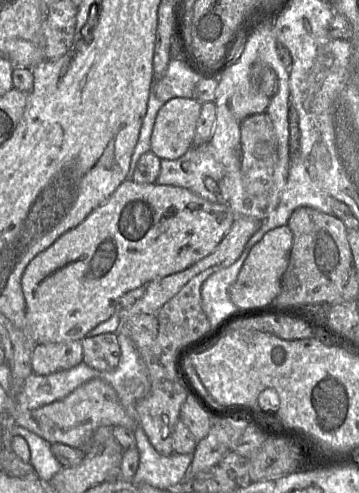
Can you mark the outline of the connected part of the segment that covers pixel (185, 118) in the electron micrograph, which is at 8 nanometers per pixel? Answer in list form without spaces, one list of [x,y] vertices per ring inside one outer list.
[[[176,97],[166,102],[155,119],[151,150],[158,158],[176,160],[193,145],[202,103]]]

